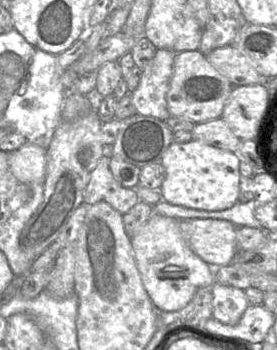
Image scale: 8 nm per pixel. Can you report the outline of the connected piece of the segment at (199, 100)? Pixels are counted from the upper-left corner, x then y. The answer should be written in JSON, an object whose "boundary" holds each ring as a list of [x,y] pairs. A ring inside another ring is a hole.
{"boundary":[[[199,50],[183,51],[174,55],[173,74],[167,92],[167,109],[171,117],[199,124],[220,118],[233,85]]]}

